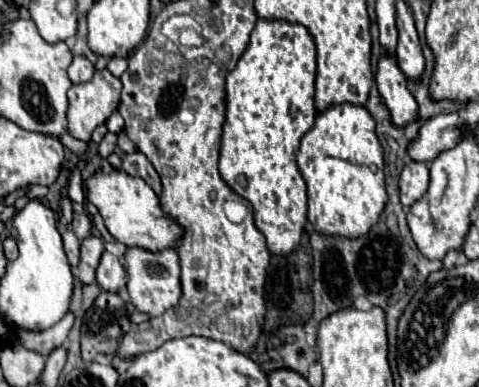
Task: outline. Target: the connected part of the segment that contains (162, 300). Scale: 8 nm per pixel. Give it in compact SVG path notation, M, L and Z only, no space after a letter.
M129 248L125 254L125 264L127 264L127 294L129 294L129 302L139 310L139 312L147 312L151 316L161 316L163 312L167 312L169 308L175 308L181 300L181 264L179 264L179 256L175 250L163 250L163 252L147 252L141 248Z

